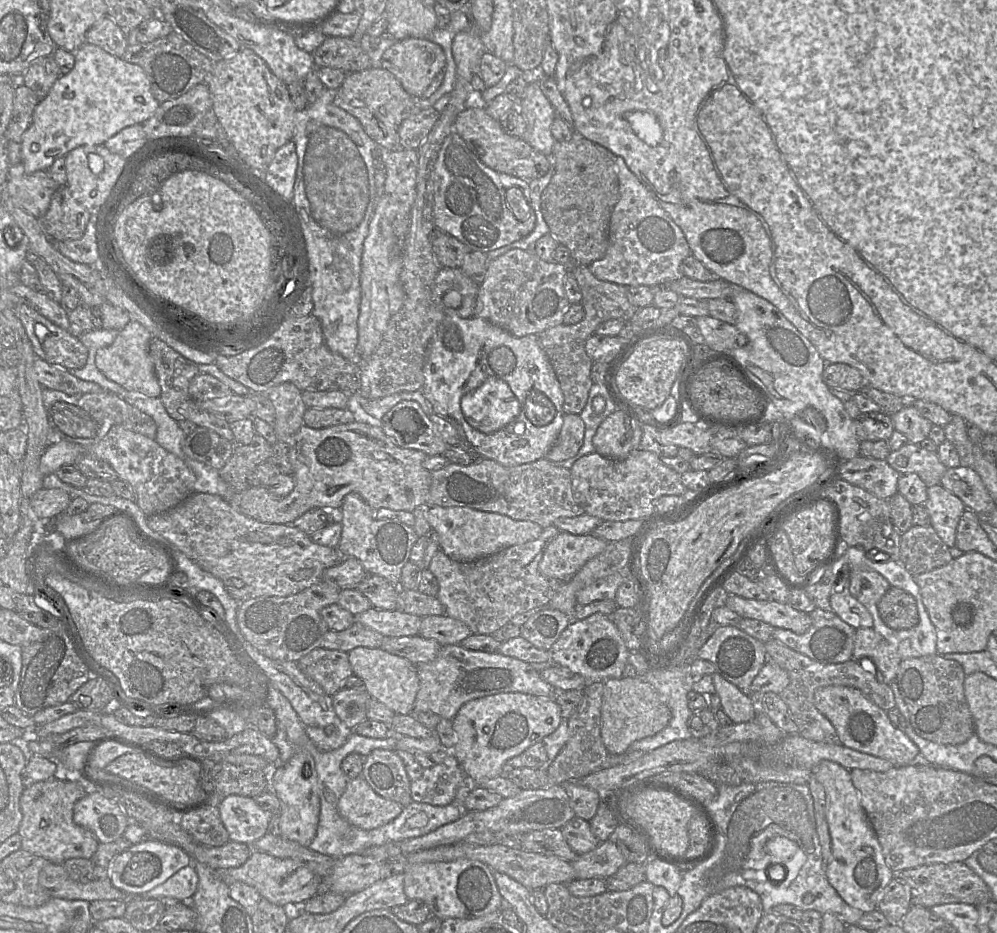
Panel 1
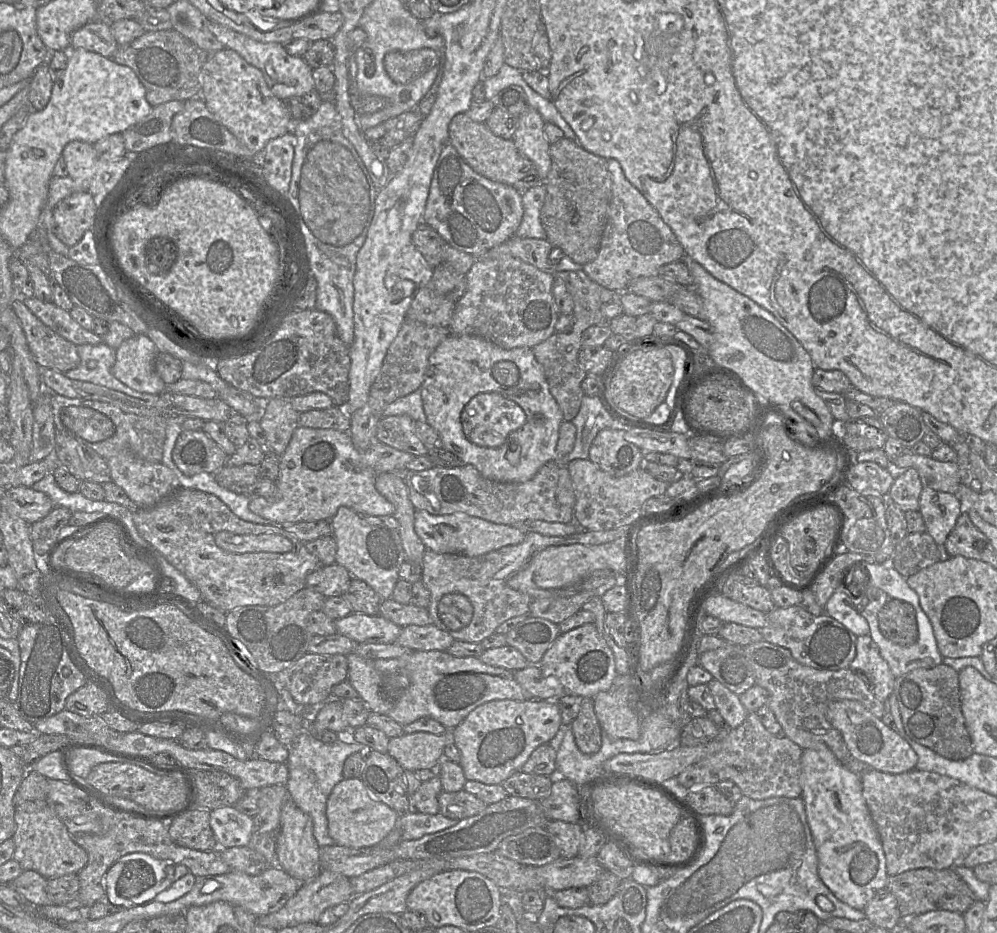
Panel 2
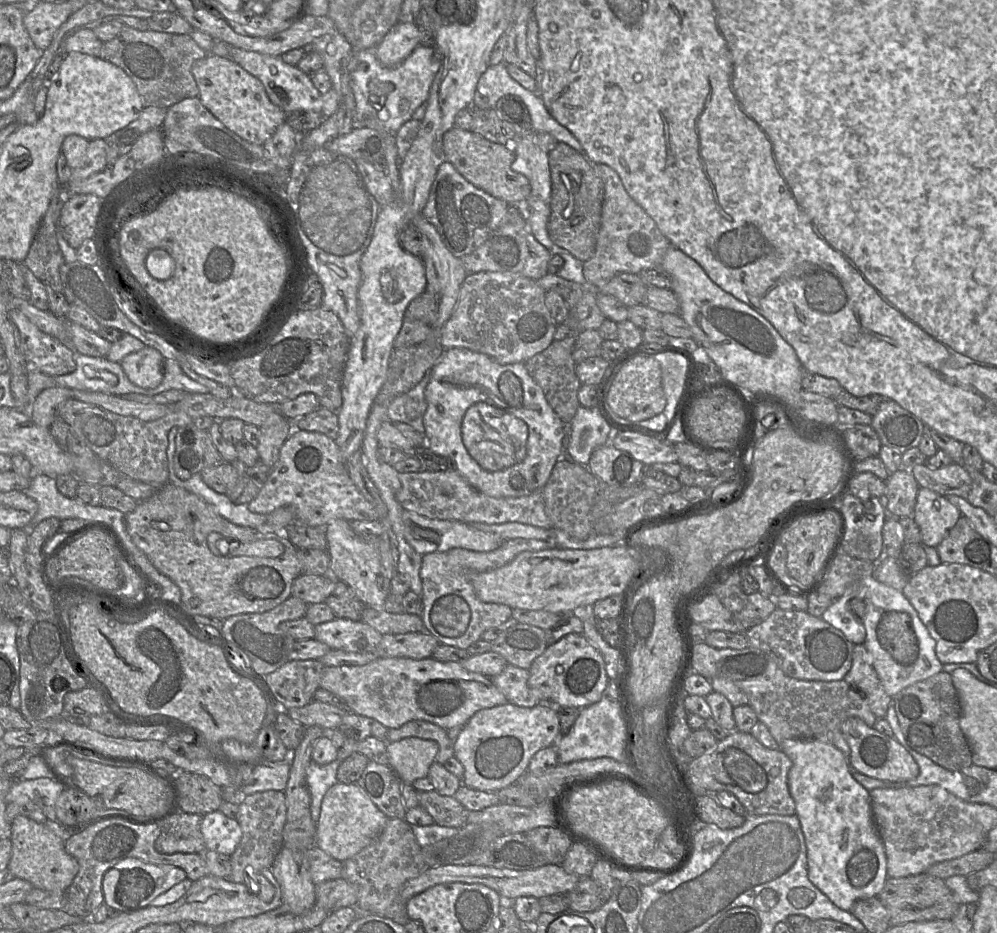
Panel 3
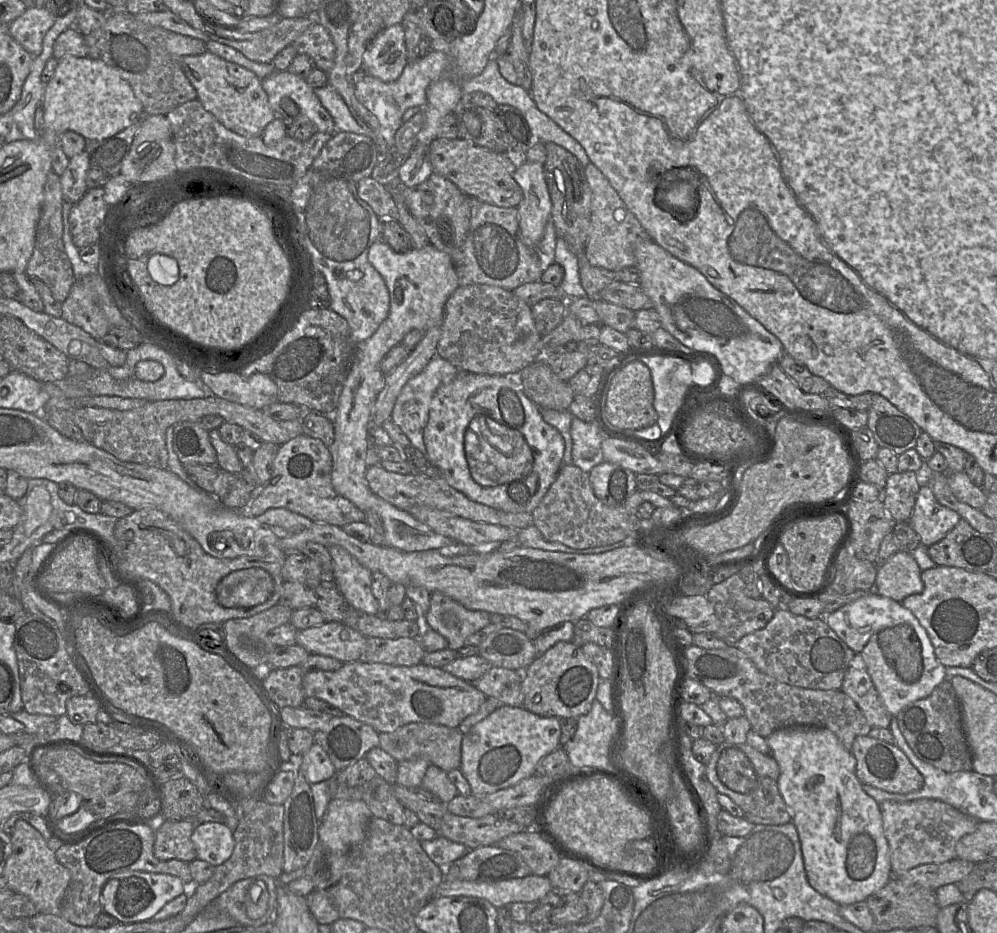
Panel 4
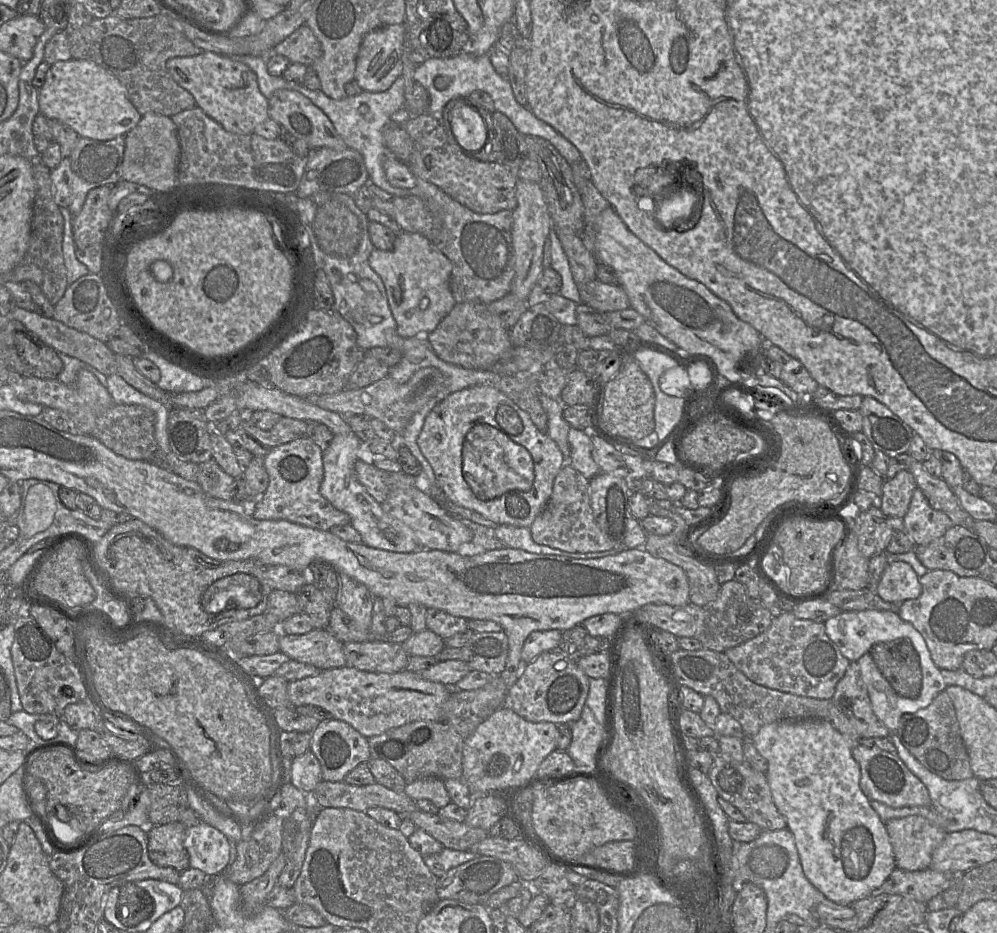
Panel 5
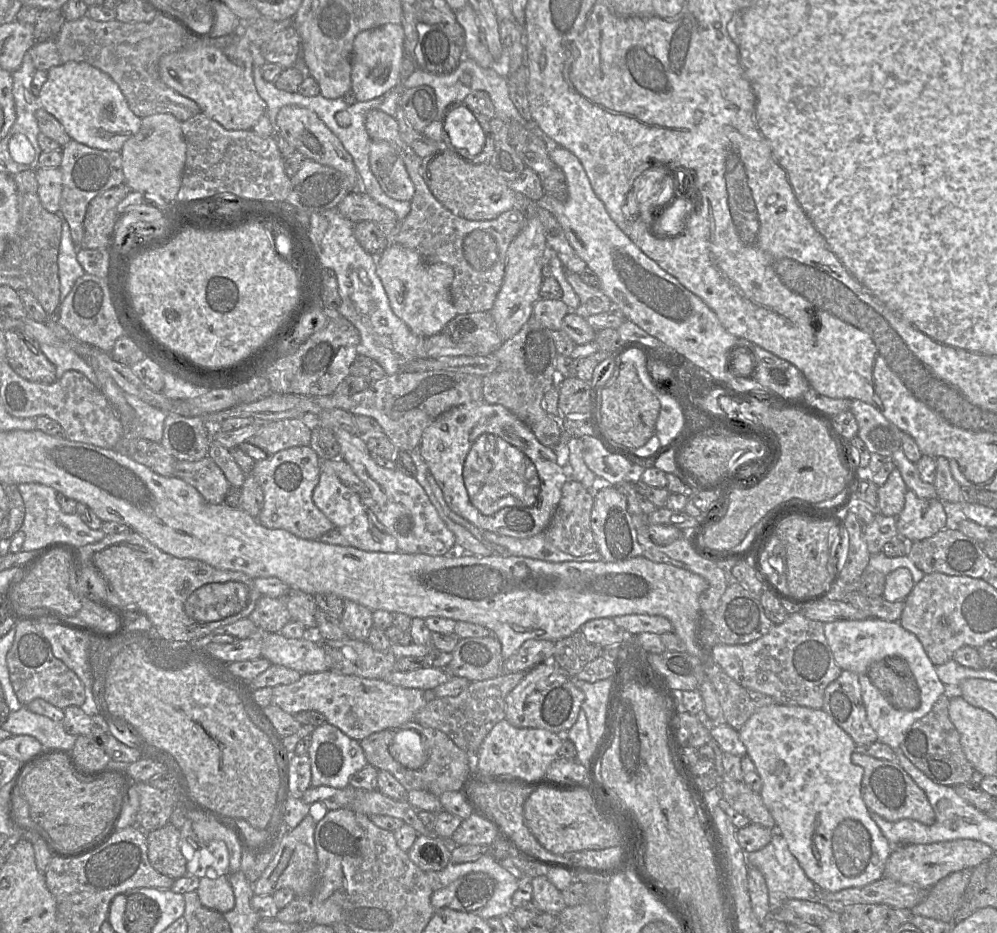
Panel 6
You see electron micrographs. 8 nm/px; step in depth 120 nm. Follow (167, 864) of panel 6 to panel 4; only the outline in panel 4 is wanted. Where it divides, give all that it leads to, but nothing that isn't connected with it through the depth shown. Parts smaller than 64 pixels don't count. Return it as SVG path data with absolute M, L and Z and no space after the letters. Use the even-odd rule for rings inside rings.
M160 820L158 824L154 822L155 843L154 855L161 861L181 860L186 863L191 863L197 859L195 845L191 839L196 823L191 820Z

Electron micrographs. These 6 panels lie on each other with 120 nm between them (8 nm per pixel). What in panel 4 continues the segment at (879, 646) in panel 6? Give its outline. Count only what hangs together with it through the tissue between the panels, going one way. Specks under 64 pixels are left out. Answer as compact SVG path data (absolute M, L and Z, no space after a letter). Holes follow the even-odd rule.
M874 590L857 600L844 605L829 615L823 615L827 625L841 638L855 653L861 653L870 637L885 628L901 623L907 623L913 627L921 643L922 638L915 626L918 620L914 614L905 608L901 602L895 601L876 593Z

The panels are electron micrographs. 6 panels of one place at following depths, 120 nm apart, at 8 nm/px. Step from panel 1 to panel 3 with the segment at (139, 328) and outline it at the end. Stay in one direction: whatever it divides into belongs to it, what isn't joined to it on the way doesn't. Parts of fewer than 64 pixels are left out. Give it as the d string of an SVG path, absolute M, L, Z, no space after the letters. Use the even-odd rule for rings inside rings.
M148 346L125 356L121 366L134 385L145 389L158 387L165 375L164 357L158 350Z

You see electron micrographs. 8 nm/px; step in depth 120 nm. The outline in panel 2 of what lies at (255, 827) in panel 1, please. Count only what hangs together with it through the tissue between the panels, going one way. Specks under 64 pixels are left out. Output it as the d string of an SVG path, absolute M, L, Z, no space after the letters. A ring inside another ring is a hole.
M234 805L210 811L210 826L218 848L248 846L253 825L253 817L241 813Z

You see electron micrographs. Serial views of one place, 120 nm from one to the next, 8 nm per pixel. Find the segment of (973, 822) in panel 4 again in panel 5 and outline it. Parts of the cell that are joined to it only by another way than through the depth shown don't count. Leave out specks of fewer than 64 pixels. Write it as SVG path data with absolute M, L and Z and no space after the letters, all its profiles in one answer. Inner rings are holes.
M920 815L894 818L885 823L896 868L918 871L929 868L932 854L947 833Z

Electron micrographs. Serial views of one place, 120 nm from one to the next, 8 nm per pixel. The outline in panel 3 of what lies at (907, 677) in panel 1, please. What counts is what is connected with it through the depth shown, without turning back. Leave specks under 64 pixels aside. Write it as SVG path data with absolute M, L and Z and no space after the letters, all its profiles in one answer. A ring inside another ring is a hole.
M942 670L904 688L893 698L893 703L903 734L916 752L951 771L973 764L971 748L960 727L960 698L950 673Z

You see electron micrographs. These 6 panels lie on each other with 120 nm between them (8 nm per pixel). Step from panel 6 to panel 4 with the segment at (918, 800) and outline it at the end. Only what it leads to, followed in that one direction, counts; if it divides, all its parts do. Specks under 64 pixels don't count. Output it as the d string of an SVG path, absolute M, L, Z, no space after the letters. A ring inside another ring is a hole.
M868 735L857 736L853 741L851 753L856 759L856 775L862 784L899 794L914 792L923 787L924 777L895 744Z

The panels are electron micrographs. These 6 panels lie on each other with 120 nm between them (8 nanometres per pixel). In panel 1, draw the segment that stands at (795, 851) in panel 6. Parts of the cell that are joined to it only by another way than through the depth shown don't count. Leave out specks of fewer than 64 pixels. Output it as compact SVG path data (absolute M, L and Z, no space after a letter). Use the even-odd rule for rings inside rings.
M822 761L811 771L823 785L827 797L826 819L832 844L832 860L825 868L828 882L848 905L864 913L872 912L877 909L894 872L886 864L882 847L860 804L850 770L831 761Z

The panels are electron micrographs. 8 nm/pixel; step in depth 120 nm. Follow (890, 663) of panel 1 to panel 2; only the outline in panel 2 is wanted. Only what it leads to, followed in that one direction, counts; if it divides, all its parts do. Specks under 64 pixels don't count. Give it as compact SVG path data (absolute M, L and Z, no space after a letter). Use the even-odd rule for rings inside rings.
M870 635L857 636L856 655L849 668L867 677L878 700L886 703L894 692L896 677Z

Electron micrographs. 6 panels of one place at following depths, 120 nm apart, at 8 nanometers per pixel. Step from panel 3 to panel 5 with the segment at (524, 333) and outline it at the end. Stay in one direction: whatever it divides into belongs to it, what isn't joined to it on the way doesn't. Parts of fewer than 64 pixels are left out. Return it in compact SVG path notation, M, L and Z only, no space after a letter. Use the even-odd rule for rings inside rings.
M479 302L456 303L437 328L428 334L429 345L441 360L467 369L488 370L504 352L513 347L510 331L488 310L487 305Z

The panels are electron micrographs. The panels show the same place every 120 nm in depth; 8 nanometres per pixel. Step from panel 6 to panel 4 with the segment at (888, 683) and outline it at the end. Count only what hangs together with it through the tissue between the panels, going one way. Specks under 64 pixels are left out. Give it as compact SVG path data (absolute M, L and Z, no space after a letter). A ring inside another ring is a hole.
M901 623L879 631L878 645L886 661L893 664L902 675L903 683L923 676L926 671L933 671L933 668L936 668L937 665L941 667L942 680L947 678L945 672L946 667L939 662L935 653L932 653L932 662L930 664L927 662L918 635L913 627L907 623Z

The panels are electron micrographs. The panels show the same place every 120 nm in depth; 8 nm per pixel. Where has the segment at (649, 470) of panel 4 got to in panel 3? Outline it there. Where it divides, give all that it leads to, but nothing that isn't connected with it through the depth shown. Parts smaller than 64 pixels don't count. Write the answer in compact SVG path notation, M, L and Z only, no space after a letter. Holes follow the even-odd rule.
M635 432L613 433L609 443L615 448L629 453L643 465L677 462L677 455L673 449L674 445L669 445L646 434Z

